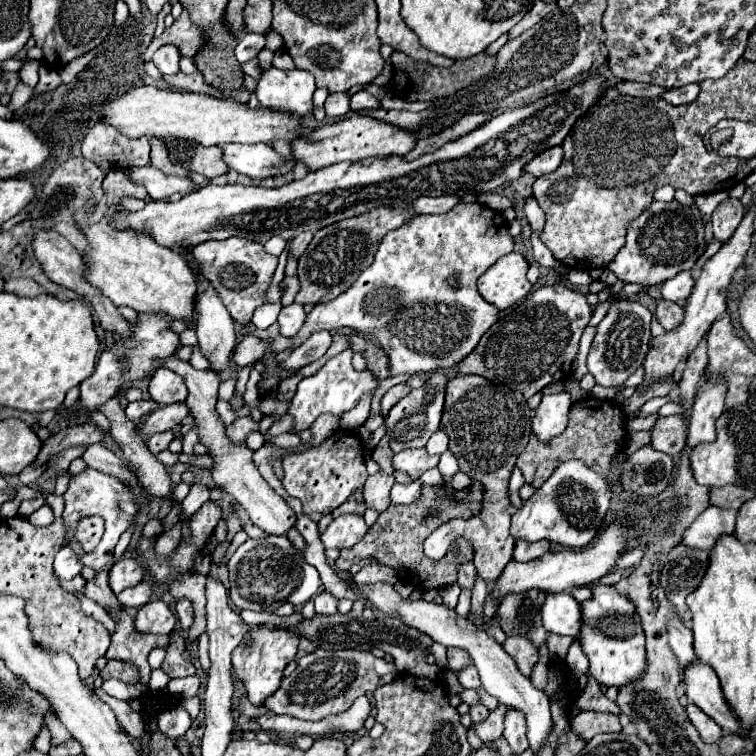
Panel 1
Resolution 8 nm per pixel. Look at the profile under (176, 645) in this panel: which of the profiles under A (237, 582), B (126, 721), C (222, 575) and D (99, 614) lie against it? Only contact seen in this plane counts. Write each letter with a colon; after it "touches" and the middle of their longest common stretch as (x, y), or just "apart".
A: apart
B: apart
C: apart
D: apart

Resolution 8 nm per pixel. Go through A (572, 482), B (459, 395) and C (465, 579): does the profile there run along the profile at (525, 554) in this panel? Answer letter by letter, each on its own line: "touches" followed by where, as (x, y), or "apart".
A: touches (533, 541)
B: touches (513, 548)
C: apart

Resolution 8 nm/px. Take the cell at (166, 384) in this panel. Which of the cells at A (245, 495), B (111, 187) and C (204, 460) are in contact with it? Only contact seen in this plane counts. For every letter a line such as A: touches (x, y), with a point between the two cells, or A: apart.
A: touches (179, 375)
B: apart
C: apart

